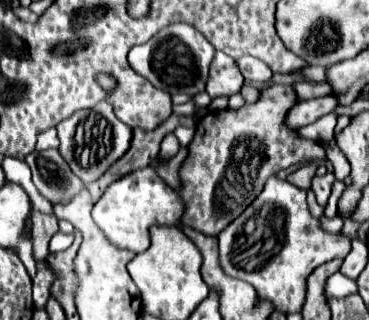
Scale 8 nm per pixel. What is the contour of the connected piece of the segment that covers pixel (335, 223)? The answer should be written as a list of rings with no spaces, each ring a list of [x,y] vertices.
[[[337,215],[336,217],[329,219],[325,216],[320,217],[320,224],[324,230],[330,232],[330,233],[338,233],[341,231],[343,224],[344,224],[344,218],[341,218],[341,216]]]

